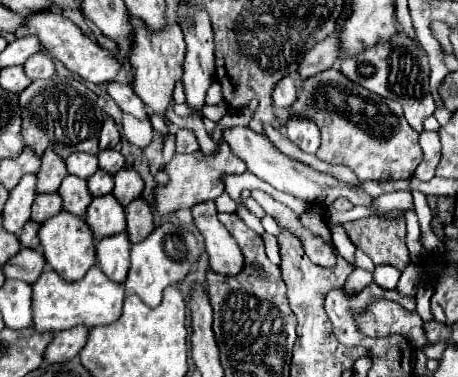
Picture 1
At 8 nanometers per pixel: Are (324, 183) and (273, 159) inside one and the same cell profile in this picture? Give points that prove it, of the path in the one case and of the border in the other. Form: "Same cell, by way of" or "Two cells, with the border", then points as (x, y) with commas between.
Same cell, by way of (305, 185)

